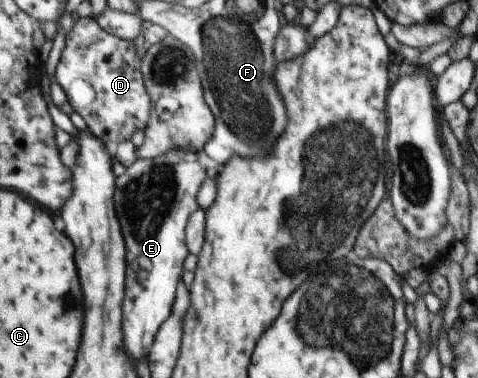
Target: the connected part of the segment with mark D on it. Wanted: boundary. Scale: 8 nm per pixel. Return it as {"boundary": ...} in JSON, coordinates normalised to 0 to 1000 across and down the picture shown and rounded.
{"boundary":[[[167,45],[149,82],[138,87],[136,124],[115,180],[115,212],[134,238],[142,272],[180,323],[186,344],[228,392],[234,407],[243,386],[272,370],[285,344],[310,339],[322,275],[299,198],[299,153],[289,148],[280,106],[264,106],[228,87],[201,48]]]}

